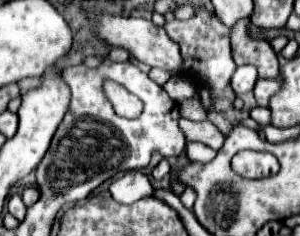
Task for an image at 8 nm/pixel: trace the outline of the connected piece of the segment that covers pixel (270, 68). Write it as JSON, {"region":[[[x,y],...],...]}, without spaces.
{"region":[[[240,19],[232,29],[232,57],[236,65],[254,65],[258,77],[276,79],[278,77],[278,59],[270,43],[260,43],[246,35],[246,25],[250,19]]]}

